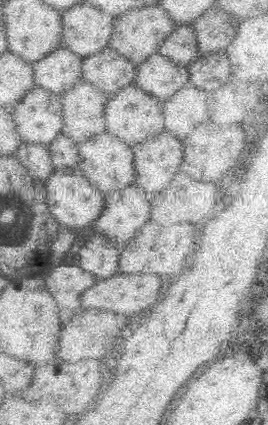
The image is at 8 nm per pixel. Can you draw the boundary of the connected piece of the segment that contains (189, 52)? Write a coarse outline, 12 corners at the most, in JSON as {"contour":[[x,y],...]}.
{"contour":[[176,24],[158,53],[187,66],[198,53],[192,27]]}

